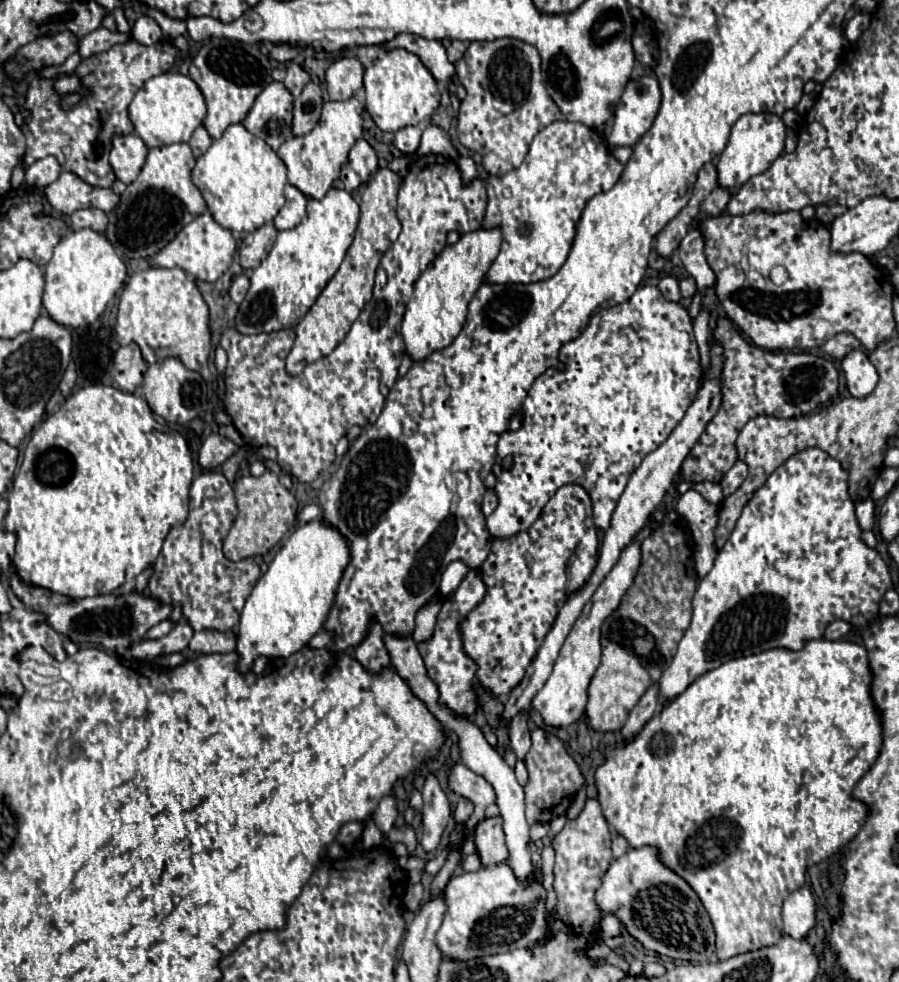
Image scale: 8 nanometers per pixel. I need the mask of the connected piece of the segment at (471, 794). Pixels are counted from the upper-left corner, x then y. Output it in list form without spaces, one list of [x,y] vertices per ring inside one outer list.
[[[456,763],[450,771],[450,789],[462,797],[468,797],[474,803],[474,813],[466,823],[466,827],[472,827],[474,831],[474,827],[484,819],[484,809],[490,803],[496,803],[496,795],[492,797],[492,785],[486,783],[486,779],[482,779],[474,771],[470,771],[466,765]]]

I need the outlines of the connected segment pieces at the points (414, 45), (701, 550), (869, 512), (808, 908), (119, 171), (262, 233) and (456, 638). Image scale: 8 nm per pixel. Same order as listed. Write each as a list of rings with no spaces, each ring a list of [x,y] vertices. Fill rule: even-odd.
[[[402,33],[394,41],[390,41],[388,47],[402,47],[402,49],[418,55],[418,59],[424,63],[424,67],[440,83],[448,83],[454,77],[454,65],[448,61],[446,49],[442,47],[440,41],[428,41],[418,35]]]
[[[688,489],[680,495],[676,511],[688,521],[694,537],[694,565],[696,573],[702,579],[716,557],[714,549],[714,527],[718,523],[718,507],[708,503],[698,491]]]
[[[864,499],[864,501],[856,503],[856,517],[858,517],[858,523],[864,531],[872,529],[872,525],[874,525],[874,503],[872,503],[872,499]]]
[[[800,887],[788,895],[782,907],[784,931],[798,941],[808,939],[816,927],[816,901],[808,887]]]
[[[118,135],[112,141],[110,151],[110,165],[116,173],[116,179],[122,183],[132,183],[138,177],[138,171],[142,171],[142,165],[146,161],[148,147],[142,143],[138,135]]]
[[[266,223],[260,229],[248,233],[242,239],[242,245],[238,251],[242,269],[256,269],[258,263],[262,263],[262,259],[270,253],[270,247],[274,245],[276,235],[278,235],[278,229],[272,223]]]
[[[470,569],[466,573],[466,579],[462,579],[462,583],[458,585],[456,593],[448,595],[444,599],[444,605],[438,613],[436,619],[436,627],[434,627],[434,635],[422,643],[418,643],[418,651],[424,659],[424,665],[428,669],[428,677],[436,683],[438,687],[438,703],[446,705],[450,711],[454,711],[454,715],[458,717],[470,717],[476,713],[476,709],[480,707],[478,703],[478,681],[476,681],[476,663],[466,655],[464,647],[462,647],[462,631],[460,631],[460,623],[462,619],[476,607],[482,603],[486,595],[486,585],[480,577],[478,569]]]

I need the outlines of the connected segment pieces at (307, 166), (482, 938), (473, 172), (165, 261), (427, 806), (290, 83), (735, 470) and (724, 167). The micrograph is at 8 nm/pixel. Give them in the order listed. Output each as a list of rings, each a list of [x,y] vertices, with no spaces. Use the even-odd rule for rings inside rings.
[[[354,97],[348,101],[328,101],[322,107],[318,125],[310,133],[302,137],[290,137],[286,143],[282,143],[278,157],[288,167],[288,183],[298,187],[306,197],[322,199],[332,187],[334,179],[338,179],[352,145],[362,137],[360,111],[362,105]]]
[[[508,863],[456,875],[444,891],[448,911],[436,935],[436,945],[444,957],[462,961],[512,951],[518,947],[518,939],[520,947],[528,947],[548,931],[546,895],[540,871],[530,879],[518,879]]]
[[[460,156],[457,165],[459,167],[461,177],[464,183],[469,183],[477,177],[477,168],[471,157]]]
[[[206,211],[206,213],[198,215],[194,221],[190,221],[186,227],[182,227],[182,231],[178,231],[178,235],[170,243],[166,243],[166,247],[162,247],[162,251],[158,251],[158,255],[150,255],[150,259],[146,259],[146,261],[152,267],[168,267],[168,269],[180,267],[200,281],[214,283],[232,265],[234,251],[236,251],[236,239],[232,237],[232,233],[228,229],[220,227],[212,219],[212,215]]]
[[[434,775],[426,777],[424,783],[424,809],[422,809],[422,847],[424,851],[434,851],[440,845],[442,833],[450,821],[450,801],[440,789]]]
[[[292,63],[292,65],[288,67],[284,85],[286,85],[286,89],[292,93],[292,97],[298,97],[308,81],[310,81],[310,75],[308,75],[298,63]]]
[[[738,459],[738,461],[734,463],[734,467],[732,467],[732,469],[722,477],[722,481],[720,481],[720,487],[722,487],[724,497],[728,497],[730,493],[734,493],[734,491],[744,483],[746,475],[748,475],[748,465]]]
[[[746,113],[742,115],[736,125],[732,127],[730,141],[726,149],[722,151],[718,159],[718,181],[726,189],[734,189],[736,185],[744,185],[750,177],[764,173],[776,157],[784,151],[784,139],[786,139],[786,125],[784,121],[774,113]]]

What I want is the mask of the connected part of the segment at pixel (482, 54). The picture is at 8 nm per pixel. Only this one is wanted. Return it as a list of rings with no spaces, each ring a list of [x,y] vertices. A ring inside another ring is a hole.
[[[510,37],[470,41],[464,57],[456,63],[456,77],[466,89],[456,135],[466,149],[482,155],[482,167],[488,175],[506,175],[520,167],[540,127],[560,119],[560,109],[550,99],[540,77],[540,55],[536,47],[524,41]]]

